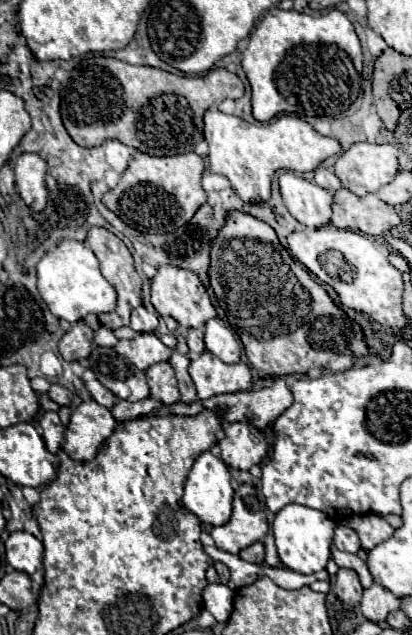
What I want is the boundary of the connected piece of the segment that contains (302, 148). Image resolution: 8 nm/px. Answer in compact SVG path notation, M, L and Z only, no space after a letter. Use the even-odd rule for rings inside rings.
M217 107L209 109L203 117L205 121L205 141L209 145L209 169L211 173L225 175L235 193L247 201L267 201L271 199L271 181L275 171L291 169L291 171L313 171L321 161L333 157L343 150L343 143L319 135L307 121L300 117L282 115L269 123L247 123L239 117L225 115Z

